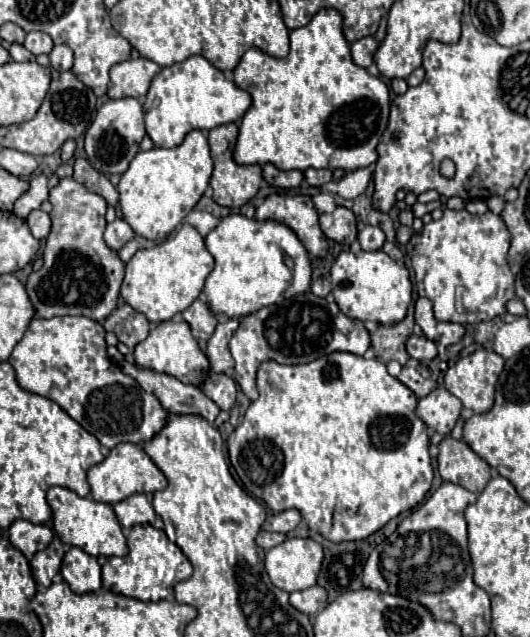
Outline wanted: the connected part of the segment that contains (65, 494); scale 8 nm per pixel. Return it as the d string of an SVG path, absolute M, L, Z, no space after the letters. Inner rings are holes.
M50 487L46 499L54 511L54 531L62 543L80 547L92 557L100 557L100 555L102 557L112 557L112 555L124 557L128 553L126 537L112 511L112 505L98 503L92 497L78 497L74 491L66 487Z

